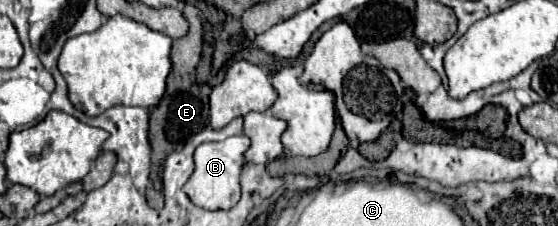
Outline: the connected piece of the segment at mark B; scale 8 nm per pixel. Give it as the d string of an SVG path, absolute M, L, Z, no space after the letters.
M245 134L231 136L221 142L203 142L195 150L195 172L183 186L183 192L189 196L189 200L195 206L201 206L205 210L217 210L217 208L231 208L241 198L241 184L239 174L245 164L245 150L249 148L251 140Z

